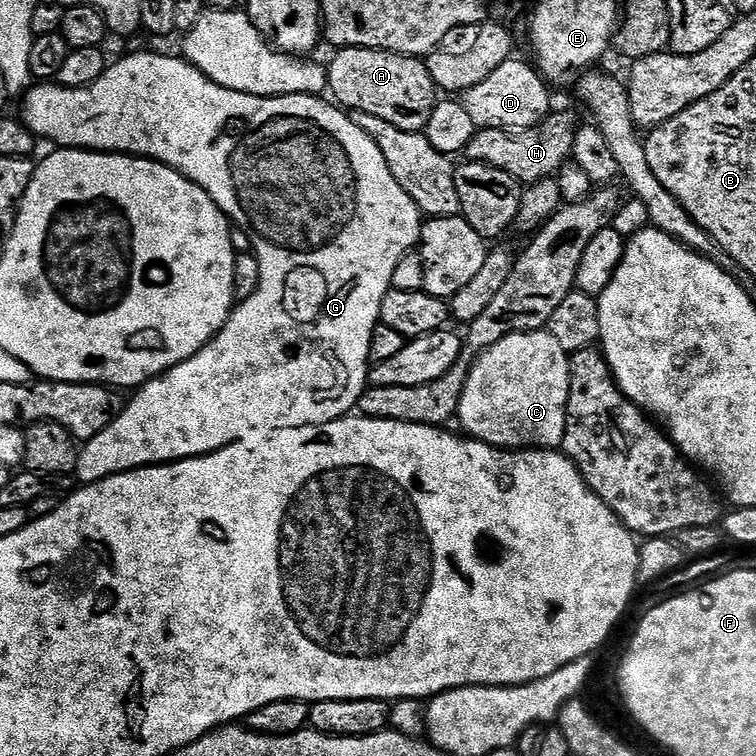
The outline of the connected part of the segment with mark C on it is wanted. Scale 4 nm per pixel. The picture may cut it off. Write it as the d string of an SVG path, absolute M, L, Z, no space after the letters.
M546 330L528 333L514 333L506 338L502 338L500 342L490 346L480 356L476 358L471 370L468 371L468 381L460 395L460 410L458 413L458 424L465 428L463 431L467 433L471 439L481 440L484 444L492 444L496 448L506 448L509 450L556 450L563 445L564 431L566 430L566 418L568 417L568 391L570 390L570 378L572 370L570 367L569 353L562 350L562 346L558 346L558 341Z

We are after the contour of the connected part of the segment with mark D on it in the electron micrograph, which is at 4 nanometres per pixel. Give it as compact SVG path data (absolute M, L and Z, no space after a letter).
M509 58L484 82L462 94L460 101L475 129L506 129L517 132L534 128L551 115L554 105L543 76L529 61L526 63L516 59Z

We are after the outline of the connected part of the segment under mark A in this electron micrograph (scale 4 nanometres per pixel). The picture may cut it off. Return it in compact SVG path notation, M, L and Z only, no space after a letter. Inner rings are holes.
M341 48L327 65L327 91L339 107L374 114L398 126L398 130L424 132L438 101L438 89L430 78L427 63L414 56L384 52L380 48Z

